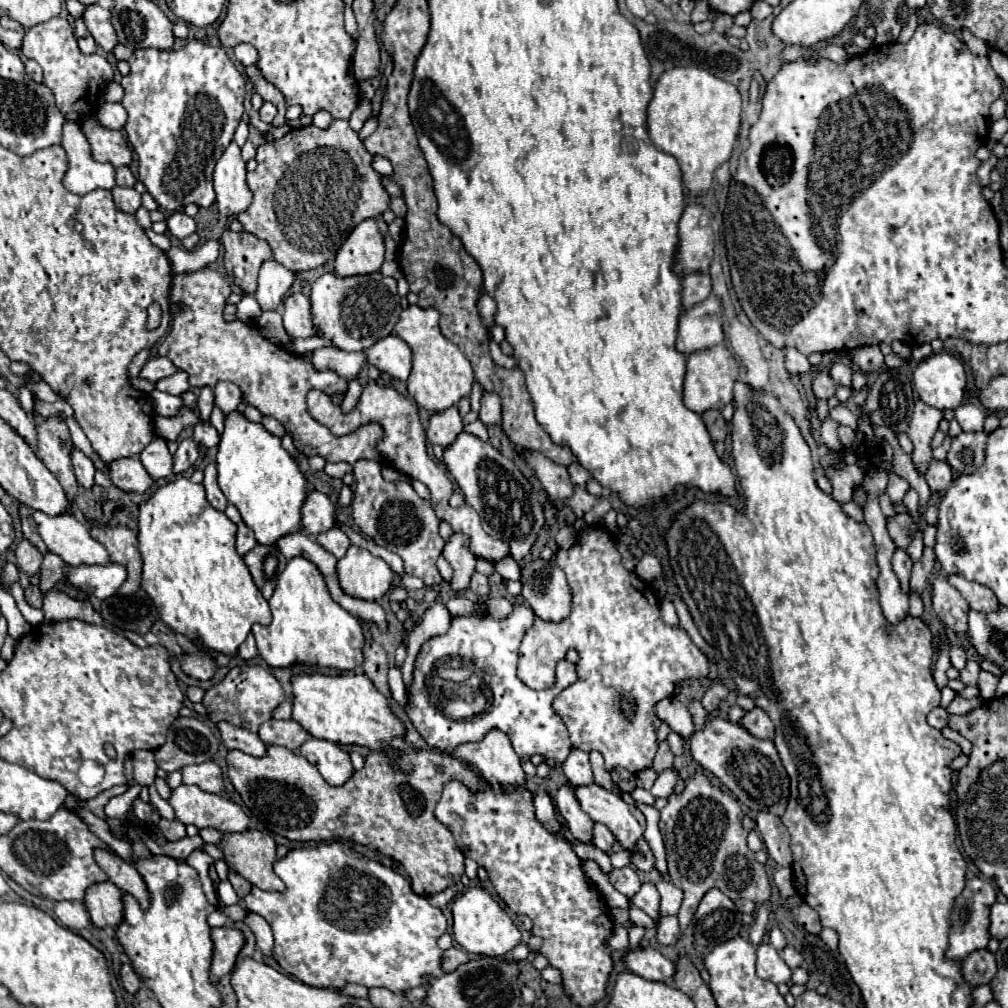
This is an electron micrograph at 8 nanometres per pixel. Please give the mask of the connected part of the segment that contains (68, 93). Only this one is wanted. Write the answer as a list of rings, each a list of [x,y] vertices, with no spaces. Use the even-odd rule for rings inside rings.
[[[54,17],[46,23],[40,23],[28,29],[24,33],[20,51],[24,53],[24,57],[34,59],[42,67],[44,71],[42,83],[48,85],[48,89],[54,93],[56,107],[64,115],[64,121],[80,123],[84,117],[88,117],[88,113],[96,113],[104,87],[114,79],[114,67],[98,53],[84,55],[78,49],[74,29],[66,19]]]

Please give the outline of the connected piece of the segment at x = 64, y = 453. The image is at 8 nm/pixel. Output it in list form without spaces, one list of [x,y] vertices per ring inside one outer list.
[[[50,417],[46,421],[42,421],[38,427],[38,445],[36,445],[36,453],[38,457],[44,461],[44,465],[50,469],[50,473],[56,475],[56,479],[60,481],[60,485],[64,487],[68,499],[72,501],[76,491],[78,491],[78,483],[70,465],[70,433],[62,417]]]

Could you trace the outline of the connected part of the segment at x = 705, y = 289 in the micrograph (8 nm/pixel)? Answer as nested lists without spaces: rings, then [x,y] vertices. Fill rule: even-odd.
[[[686,273],[682,287],[682,305],[684,309],[690,309],[712,293],[712,279],[708,273]]]

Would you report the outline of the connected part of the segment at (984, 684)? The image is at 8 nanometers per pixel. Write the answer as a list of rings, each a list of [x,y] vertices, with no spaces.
[[[982,671],[982,673],[980,673],[978,689],[980,689],[980,695],[982,695],[982,699],[986,699],[986,701],[988,701],[988,699],[994,699],[998,681],[1000,681],[1000,677],[998,677],[998,675],[992,675],[992,673],[986,673],[986,671]]]

